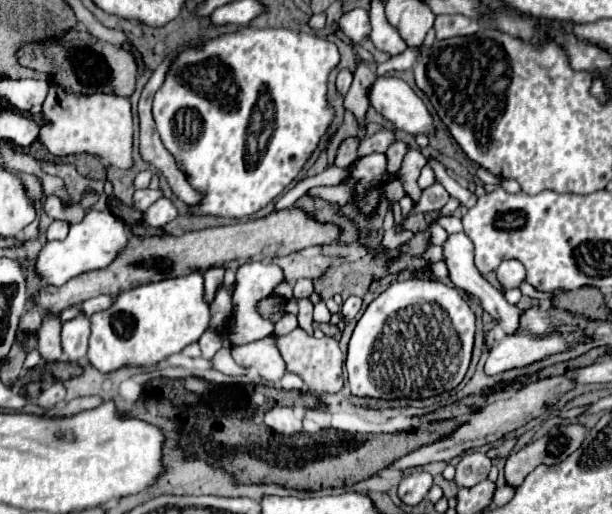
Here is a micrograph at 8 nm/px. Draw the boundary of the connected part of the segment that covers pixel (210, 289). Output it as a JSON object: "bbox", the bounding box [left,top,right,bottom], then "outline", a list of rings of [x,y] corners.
{"bbox":[204,267,224,303],"outline":[[[212,267],[208,269],[204,275],[204,299],[207,303],[214,300],[216,291],[222,284],[222,277],[224,277],[224,269],[222,267]]]}

